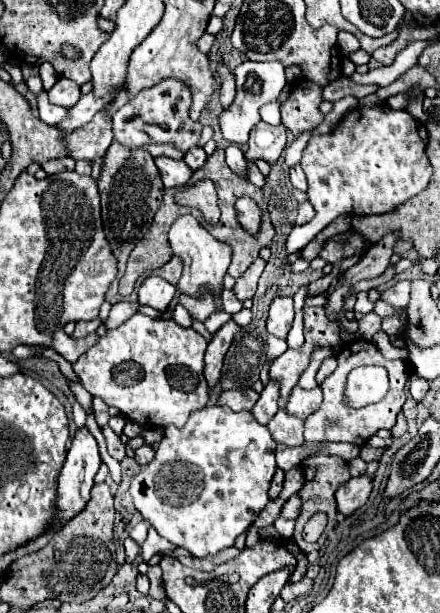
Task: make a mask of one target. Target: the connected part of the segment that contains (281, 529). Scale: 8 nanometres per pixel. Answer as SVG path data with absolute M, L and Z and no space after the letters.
M278 517L274 522L274 527L282 539L289 539L293 536L295 521Z

